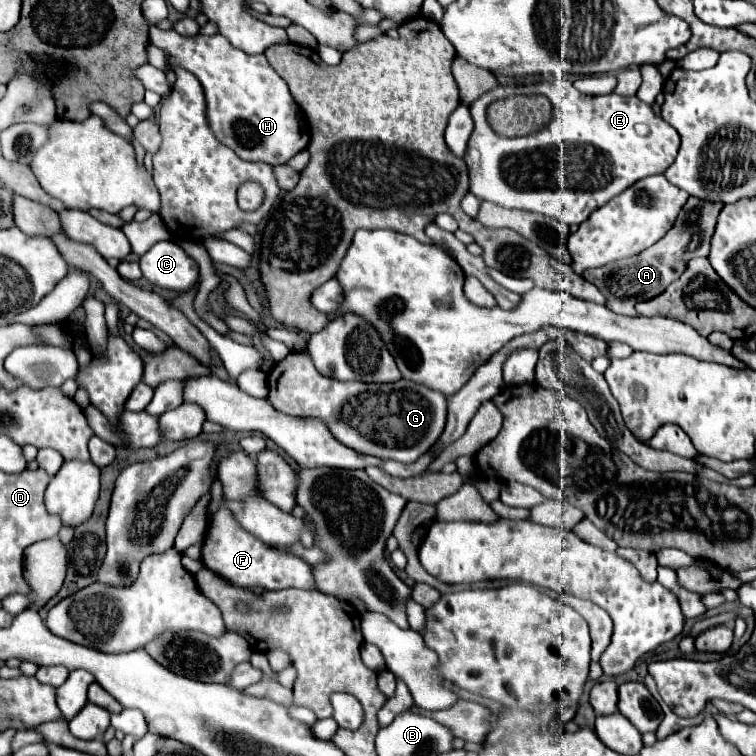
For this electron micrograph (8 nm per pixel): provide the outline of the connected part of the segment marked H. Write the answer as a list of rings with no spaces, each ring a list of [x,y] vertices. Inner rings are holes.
[[[151,27],[149,33],[151,33],[151,43],[155,47],[167,51],[173,65],[191,71],[199,79],[199,83],[205,91],[207,117],[209,117],[209,125],[211,125],[215,137],[221,143],[225,143],[227,147],[231,147],[241,159],[263,161],[269,165],[283,165],[293,155],[297,155],[299,151],[303,151],[309,145],[307,121],[305,121],[299,105],[291,97],[285,79],[281,75],[277,75],[277,71],[269,65],[265,55],[247,55],[241,49],[233,47],[229,43],[229,39],[219,33],[209,35],[209,37],[207,35],[185,37],[185,35],[179,35],[175,29],[159,29],[159,27]]]

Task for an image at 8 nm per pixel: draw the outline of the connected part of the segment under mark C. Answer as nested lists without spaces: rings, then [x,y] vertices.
[[[159,241],[141,257],[143,277],[153,285],[185,293],[199,281],[199,265],[177,243]]]

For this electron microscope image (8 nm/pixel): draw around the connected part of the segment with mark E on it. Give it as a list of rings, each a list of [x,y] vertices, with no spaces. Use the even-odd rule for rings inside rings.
[[[553,79],[551,83],[533,83],[533,85],[499,85],[493,91],[483,93],[479,99],[475,99],[471,105],[471,115],[475,121],[473,135],[467,145],[467,167],[469,167],[469,179],[471,179],[471,193],[475,193],[483,201],[493,201],[501,207],[509,209],[525,209],[525,211],[535,211],[547,217],[555,217],[563,223],[567,223],[570,232],[574,233],[579,225],[599,207],[603,207],[609,199],[631,187],[635,181],[665,173],[665,169],[673,163],[677,157],[679,149],[679,133],[665,123],[661,117],[653,113],[653,109],[643,103],[637,97],[623,97],[623,95],[585,95],[579,93],[569,79]],[[515,93],[541,93],[547,95],[551,105],[553,105],[553,119],[549,125],[545,125],[541,131],[533,131],[531,135],[525,137],[515,137],[507,139],[497,135],[485,117],[485,111],[489,103],[501,97],[509,97]],[[569,145],[577,145],[579,149],[579,171],[575,169],[577,165],[571,163],[569,159],[565,161],[565,149]]]

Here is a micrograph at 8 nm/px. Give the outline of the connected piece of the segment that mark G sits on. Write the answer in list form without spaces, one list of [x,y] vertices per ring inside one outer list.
[[[307,351],[289,353],[283,361],[275,363],[267,373],[267,383],[267,399],[277,411],[293,417],[319,417],[343,445],[385,461],[417,461],[437,443],[447,419],[447,399],[441,391],[431,391],[409,379],[395,383],[331,379],[315,369]]]

